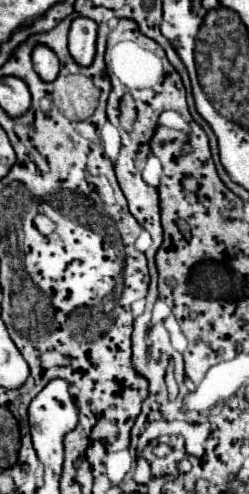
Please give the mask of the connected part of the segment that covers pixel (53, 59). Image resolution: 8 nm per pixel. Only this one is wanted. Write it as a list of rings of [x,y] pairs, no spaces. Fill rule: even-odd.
[[[37,46],[33,50],[33,68],[43,82],[53,82],[59,76],[59,58],[47,46]]]

